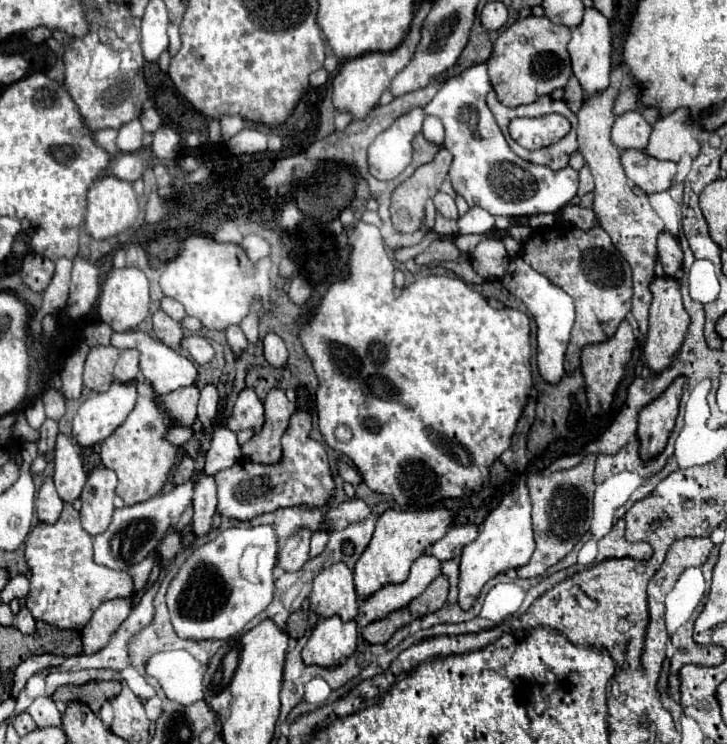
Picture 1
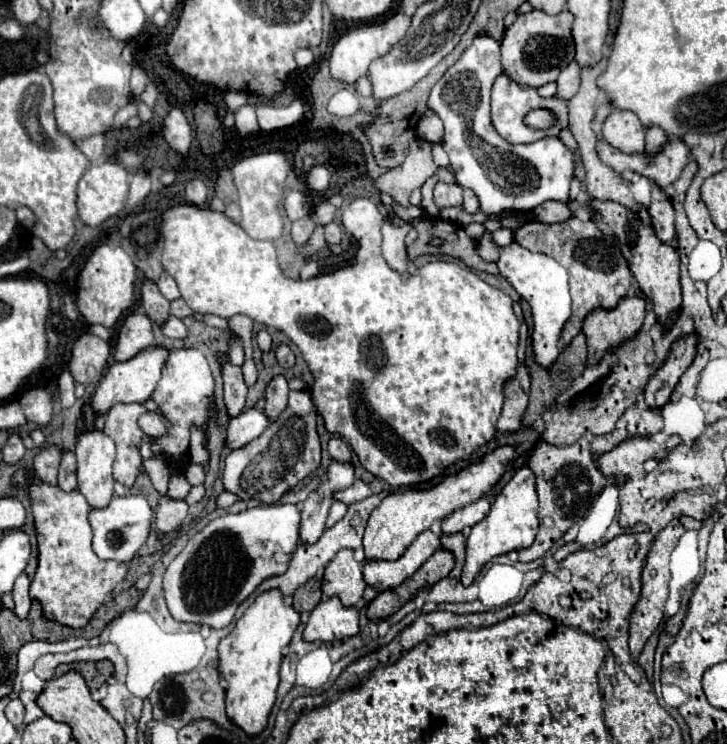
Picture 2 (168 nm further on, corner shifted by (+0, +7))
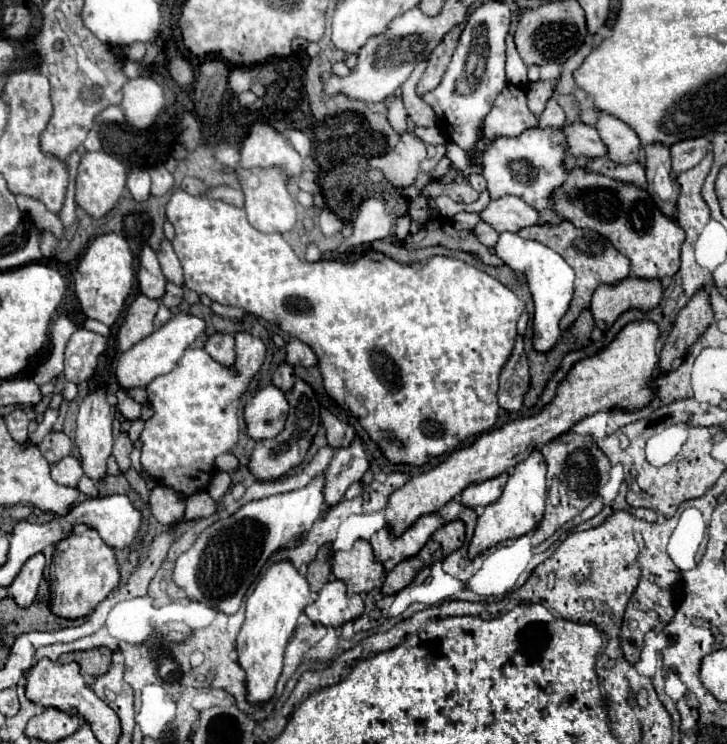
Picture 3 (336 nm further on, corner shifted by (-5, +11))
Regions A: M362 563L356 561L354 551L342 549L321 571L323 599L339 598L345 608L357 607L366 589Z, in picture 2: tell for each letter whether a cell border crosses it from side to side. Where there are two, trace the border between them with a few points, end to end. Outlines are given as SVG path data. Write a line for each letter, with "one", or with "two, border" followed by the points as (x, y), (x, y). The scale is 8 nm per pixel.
A: one

